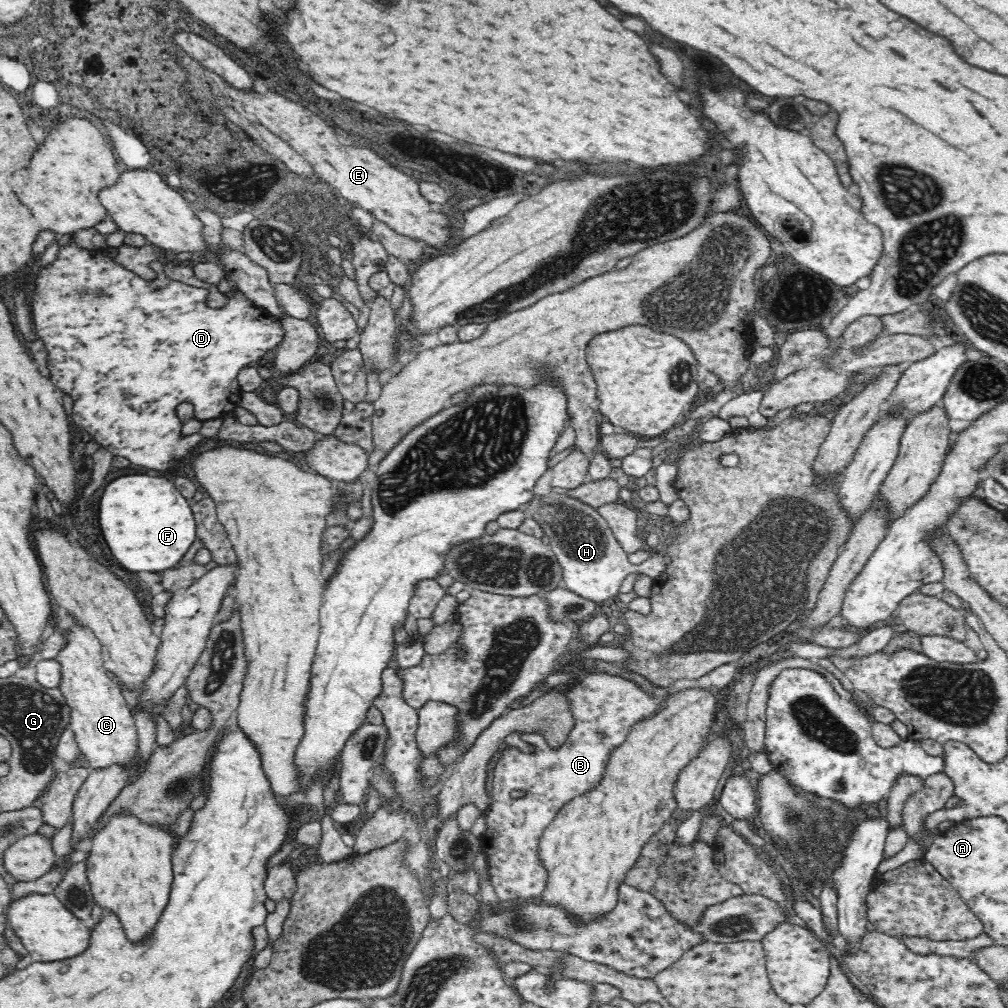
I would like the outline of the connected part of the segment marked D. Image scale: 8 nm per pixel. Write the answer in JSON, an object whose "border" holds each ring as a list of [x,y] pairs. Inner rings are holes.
{"border":[[[74,240],[60,246],[56,258],[46,266],[42,266],[38,270],[38,274],[36,274],[34,292],[32,292],[32,300],[30,300],[32,322],[34,322],[34,328],[36,328],[42,344],[46,346],[46,352],[48,352],[46,366],[48,366],[48,372],[50,372],[50,382],[56,384],[58,388],[62,388],[63,394],[68,394],[72,399],[71,421],[85,428],[92,439],[96,440],[102,447],[108,448],[112,454],[128,458],[136,466],[144,466],[144,468],[152,468],[152,470],[166,470],[174,458],[180,458],[180,456],[188,454],[188,450],[194,446],[194,440],[196,440],[196,438],[188,438],[188,440],[180,438],[182,420],[176,414],[178,405],[186,402],[190,403],[194,410],[194,416],[192,416],[194,420],[220,419],[226,413],[233,412],[240,402],[239,394],[241,390],[237,381],[238,372],[240,372],[241,368],[262,362],[264,354],[268,350],[277,347],[282,338],[282,329],[277,321],[278,317],[270,315],[263,308],[253,304],[241,292],[228,295],[229,303],[224,308],[211,308],[208,306],[210,290],[171,280],[166,276],[164,264],[150,262],[148,266],[151,273],[153,273],[153,277],[144,279],[132,272],[132,270],[127,270],[116,263],[114,257],[110,257],[106,250],[107,247],[101,240],[96,249],[84,248]]]}

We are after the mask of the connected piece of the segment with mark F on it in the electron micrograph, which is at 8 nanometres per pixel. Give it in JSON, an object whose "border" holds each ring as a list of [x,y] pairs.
{"border":[[[132,474],[132,476],[120,476],[114,482],[110,482],[100,498],[98,506],[98,522],[102,536],[106,544],[110,546],[114,558],[132,572],[155,572],[172,568],[182,554],[188,550],[188,546],[194,542],[194,516],[190,512],[188,502],[184,496],[174,488],[174,484],[164,476],[146,476],[146,474]]]}

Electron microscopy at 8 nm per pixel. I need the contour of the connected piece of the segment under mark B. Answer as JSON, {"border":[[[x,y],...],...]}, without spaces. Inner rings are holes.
{"border":[[[607,674],[586,676],[566,695],[570,697],[570,709],[574,713],[575,720],[574,728],[568,734],[566,743],[560,748],[551,748],[541,734],[522,734],[522,741],[534,747],[534,750],[522,752],[520,748],[506,748],[500,754],[502,756],[498,758],[494,768],[492,799],[486,812],[487,827],[479,837],[479,842],[481,843],[480,852],[484,853],[487,858],[486,865],[492,887],[502,900],[518,900],[519,903],[540,898],[541,892],[547,886],[548,871],[538,855],[537,844],[545,828],[552,822],[556,812],[564,806],[564,802],[589,791],[602,780],[610,754],[614,752],[614,748],[618,748],[626,741],[630,727],[634,726],[637,720],[653,715],[653,712],[657,711],[662,704],[662,702],[657,703],[651,699],[632,682]],[[514,790],[521,790],[524,795],[512,798],[510,794]]]}

